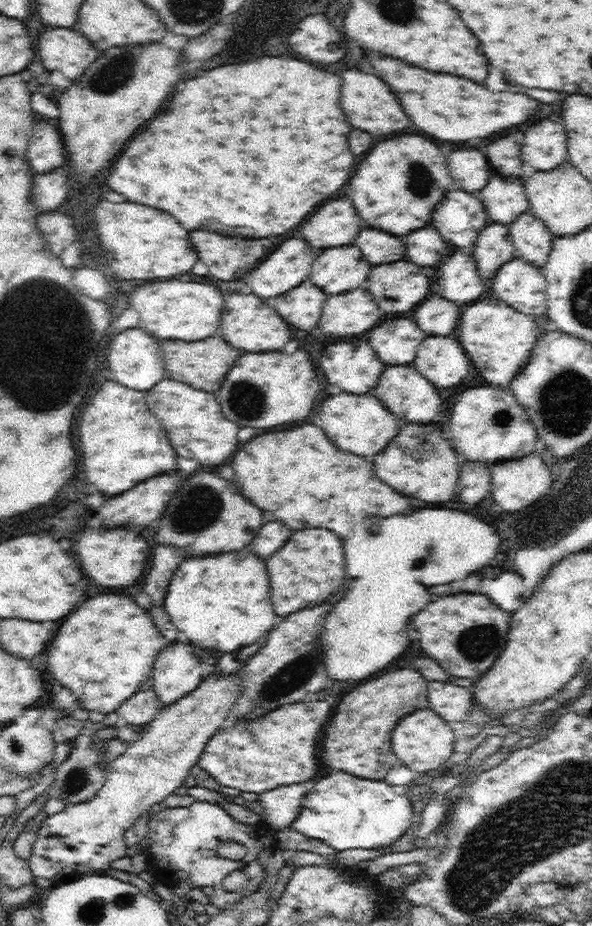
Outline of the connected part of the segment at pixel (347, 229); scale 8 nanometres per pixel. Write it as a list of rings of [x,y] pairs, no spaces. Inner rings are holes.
[[[338,198],[338,200],[324,202],[302,224],[302,238],[314,249],[321,251],[334,247],[334,244],[350,244],[354,236],[358,236],[358,232],[366,226],[368,226],[366,220],[358,216],[352,202]]]

